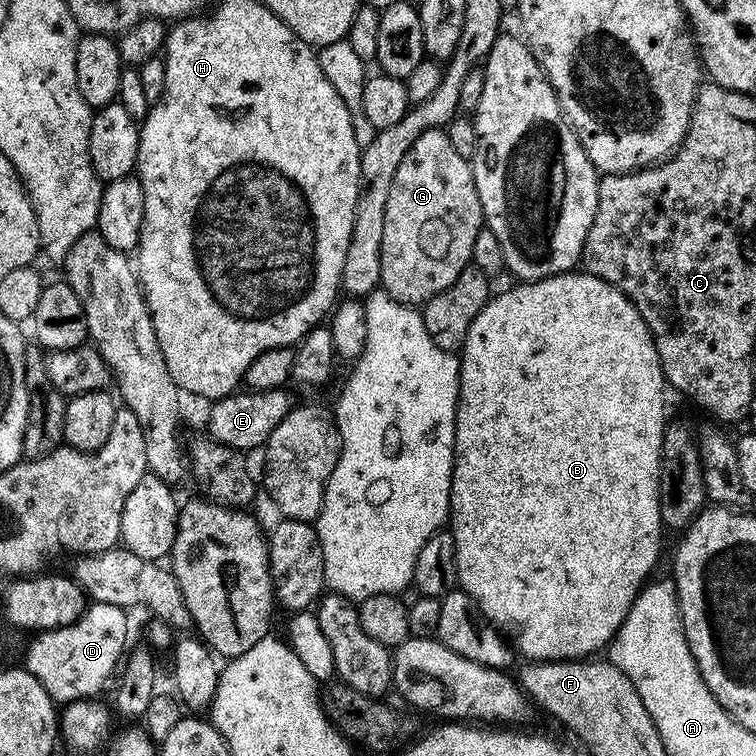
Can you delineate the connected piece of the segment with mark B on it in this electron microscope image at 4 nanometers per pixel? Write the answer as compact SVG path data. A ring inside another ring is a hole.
M580 270L565 272L563 276L551 276L545 280L520 282L509 292L502 292L498 296L493 295L484 304L474 322L470 324L466 342L460 351L460 378L459 398L456 400L456 429L454 430L454 458L452 459L452 485L450 486L450 531L454 538L454 550L456 551L456 582L459 591L473 600L478 610L493 626L499 630L501 636L512 645L517 653L524 655L525 661L533 660L582 660L591 657L599 650L607 649L616 637L616 632L622 626L626 614L630 614L630 606L636 601L636 595L640 593L646 581L653 575L652 567L660 556L660 451L664 441L664 388L666 381L664 371L658 358L658 350L652 341L650 330L646 322L638 314L638 310L621 292L608 282L602 281L597 276L592 276Z

